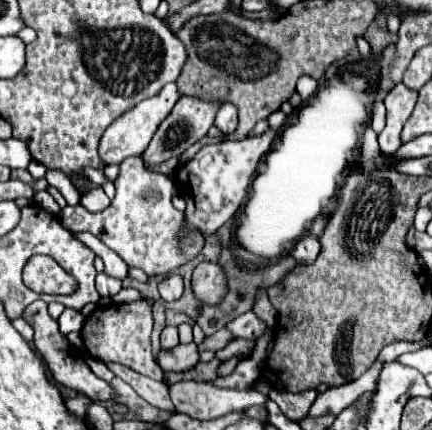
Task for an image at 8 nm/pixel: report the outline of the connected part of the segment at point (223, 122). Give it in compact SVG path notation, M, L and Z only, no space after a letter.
M223 104L215 118L215 126L221 128L221 132L231 132L237 128L237 108L233 104Z

